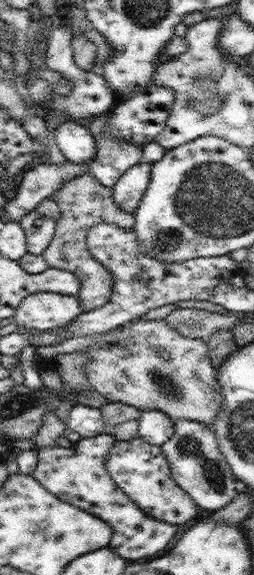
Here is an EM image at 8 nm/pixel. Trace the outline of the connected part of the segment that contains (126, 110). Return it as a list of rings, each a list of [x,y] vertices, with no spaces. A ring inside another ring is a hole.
[[[150,84],[116,105],[109,114],[107,131],[113,137],[123,139],[123,141],[131,141],[144,148],[147,143],[155,141],[156,136],[167,126],[174,100],[175,93],[172,89]]]

